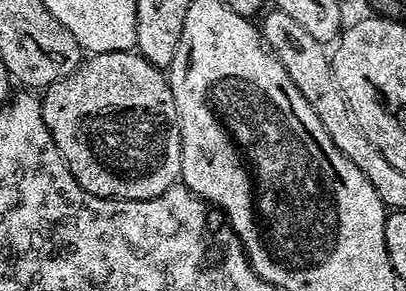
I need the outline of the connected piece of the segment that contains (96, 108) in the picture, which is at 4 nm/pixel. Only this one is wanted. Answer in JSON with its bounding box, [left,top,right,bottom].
[40,50,182,199]

